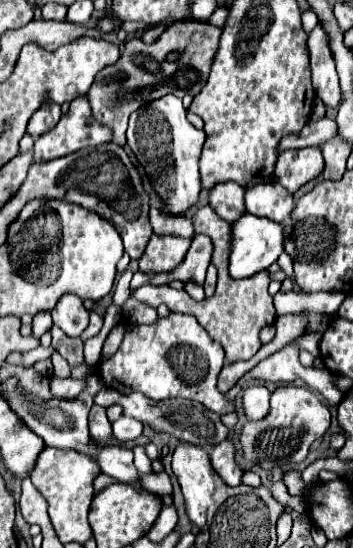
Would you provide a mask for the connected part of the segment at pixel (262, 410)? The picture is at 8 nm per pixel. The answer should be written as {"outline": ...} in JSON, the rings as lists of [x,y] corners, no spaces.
{"outline":[[[264,385],[246,387],[242,393],[244,393],[242,405],[244,405],[248,419],[258,421],[258,419],[268,415],[268,411],[270,411],[270,391]]]}

